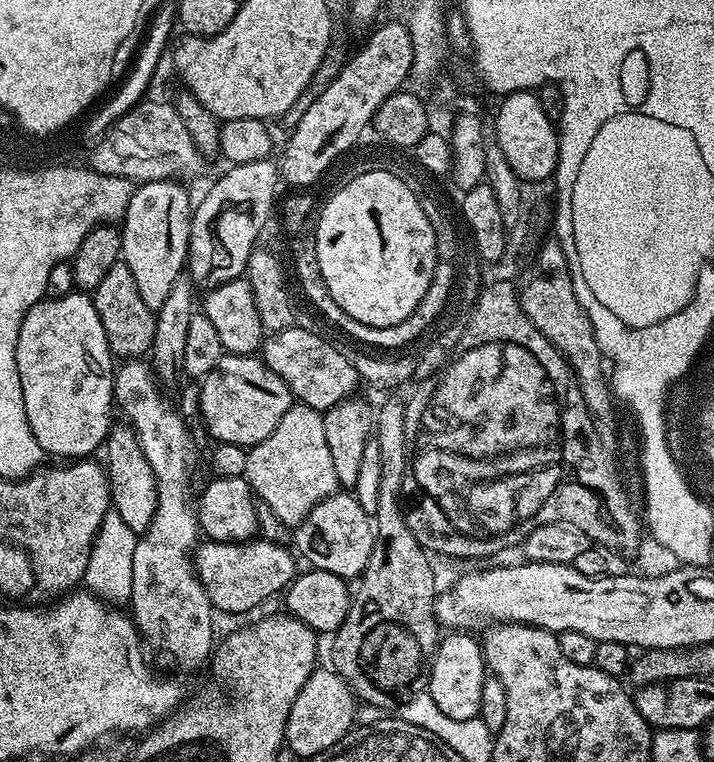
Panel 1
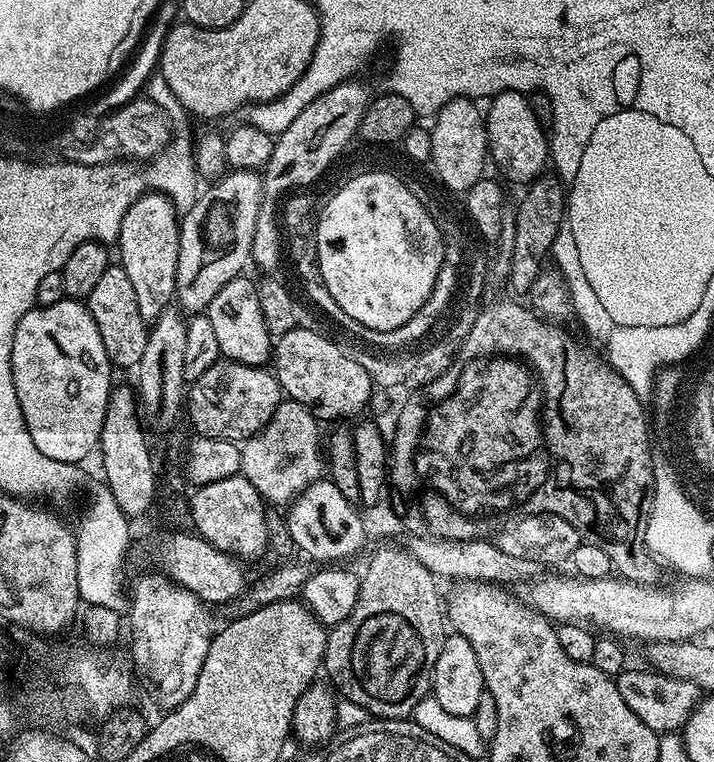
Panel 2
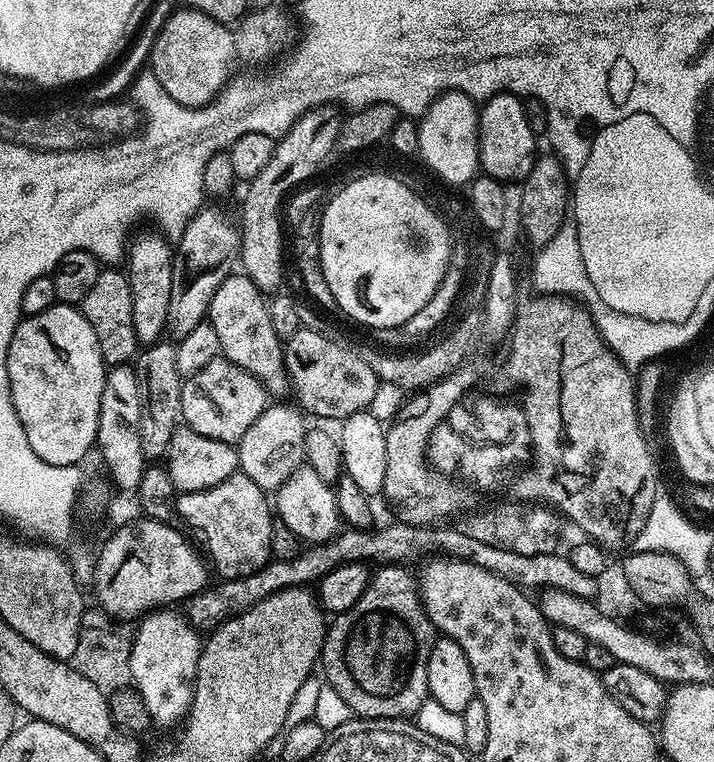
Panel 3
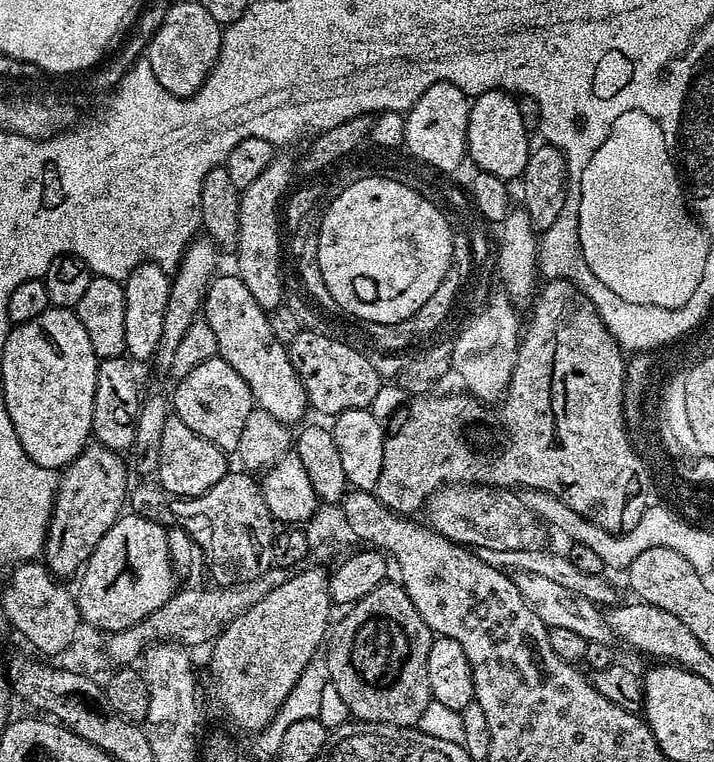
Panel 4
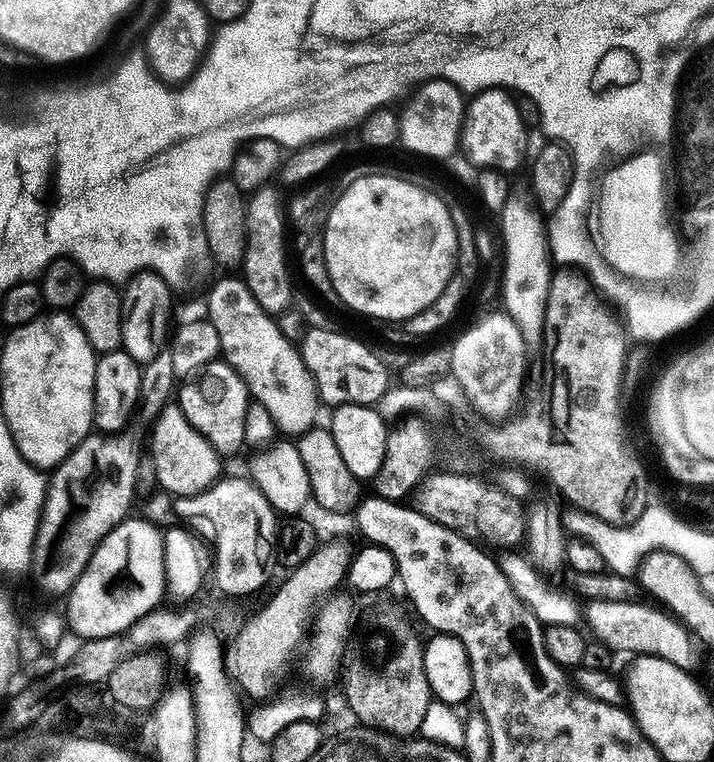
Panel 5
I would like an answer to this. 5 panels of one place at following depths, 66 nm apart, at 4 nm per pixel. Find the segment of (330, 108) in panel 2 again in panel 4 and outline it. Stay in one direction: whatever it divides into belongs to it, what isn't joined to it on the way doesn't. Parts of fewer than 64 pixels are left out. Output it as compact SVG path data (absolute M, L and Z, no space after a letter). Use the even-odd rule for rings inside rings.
M277 154L261 177L240 192L240 234L234 249L235 271L240 280L246 282L246 290L254 294L254 302L266 310L279 308L286 300L284 272L280 269L280 220L282 224L282 201L293 187L292 170L294 174L294 160Z

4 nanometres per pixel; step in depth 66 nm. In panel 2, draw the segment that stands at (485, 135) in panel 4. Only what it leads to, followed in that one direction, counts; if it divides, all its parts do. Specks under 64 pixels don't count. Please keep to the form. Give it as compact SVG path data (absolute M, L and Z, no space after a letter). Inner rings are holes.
M499 92L491 97L489 104L492 105L486 108L486 123L491 163L496 163L497 170L501 172L499 175L505 181L513 180L516 184L528 186L545 171L544 163L547 165L550 160L550 140L545 125L534 118L534 110L530 110L530 102L525 93Z

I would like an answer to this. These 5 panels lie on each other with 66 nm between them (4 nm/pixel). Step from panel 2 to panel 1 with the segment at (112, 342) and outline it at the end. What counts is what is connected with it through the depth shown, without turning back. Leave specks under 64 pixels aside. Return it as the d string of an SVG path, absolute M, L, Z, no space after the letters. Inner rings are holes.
M122 262L110 266L110 271L90 295L94 310L98 310L98 318L102 318L102 330L106 330L106 342L113 357L121 361L147 357L154 342L156 313L138 295L138 285L134 283L134 274L130 274L130 266Z

